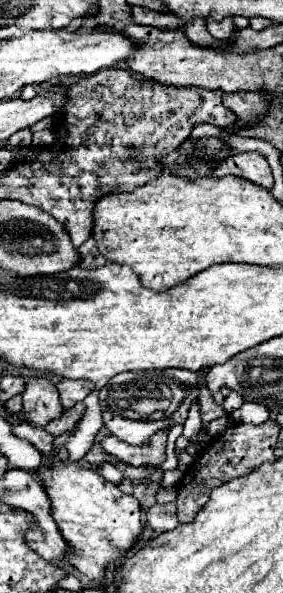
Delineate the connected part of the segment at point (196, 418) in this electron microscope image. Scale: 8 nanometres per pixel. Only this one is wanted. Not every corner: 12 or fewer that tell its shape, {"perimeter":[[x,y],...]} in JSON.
{"perimeter":[[192,404],[184,422],[184,436],[190,440],[202,430],[200,404]]}

